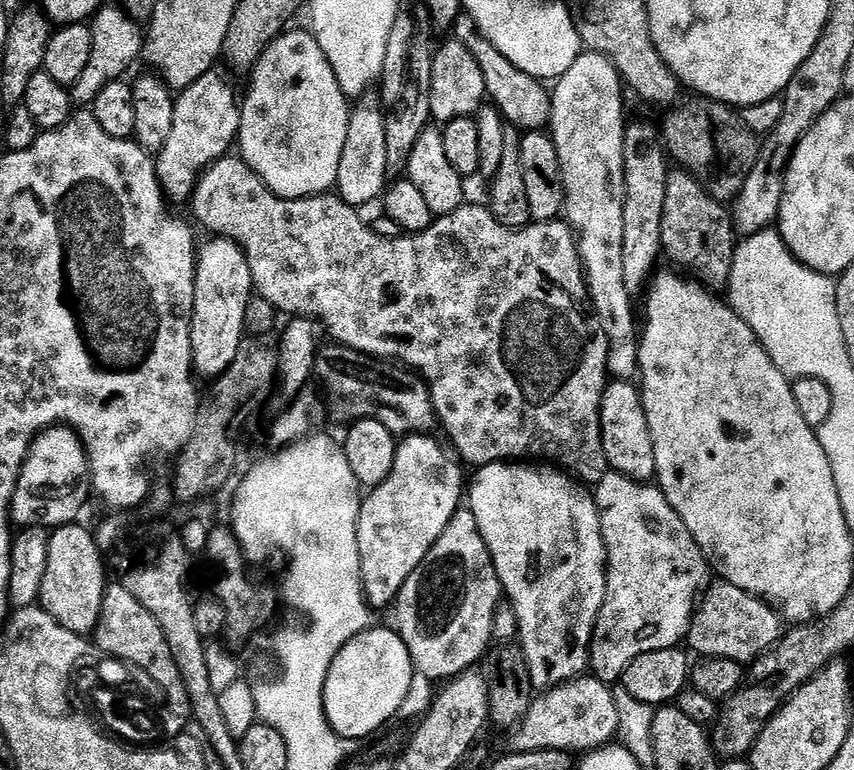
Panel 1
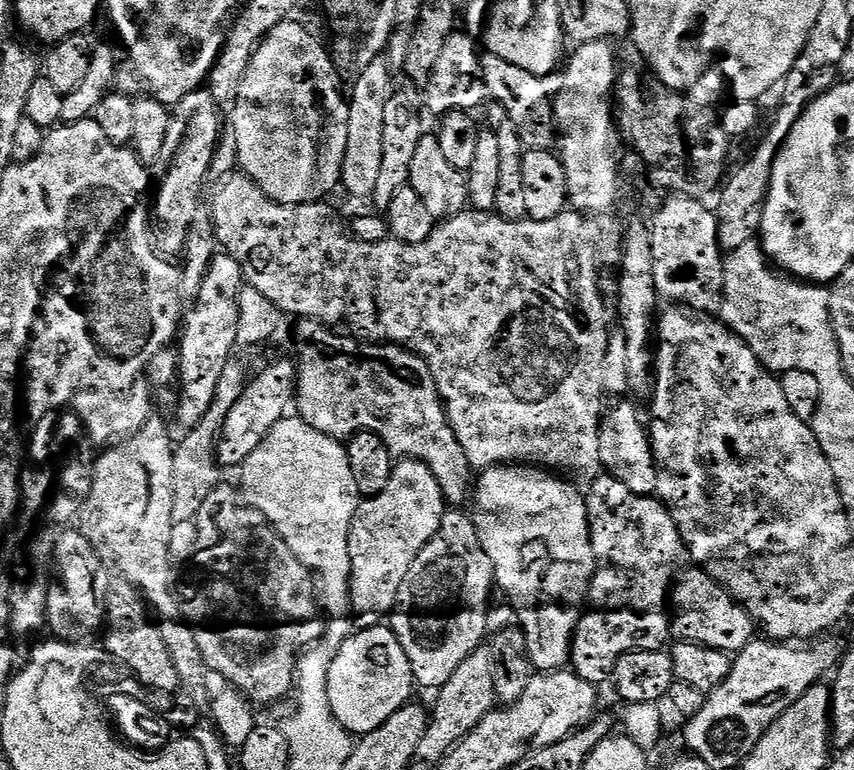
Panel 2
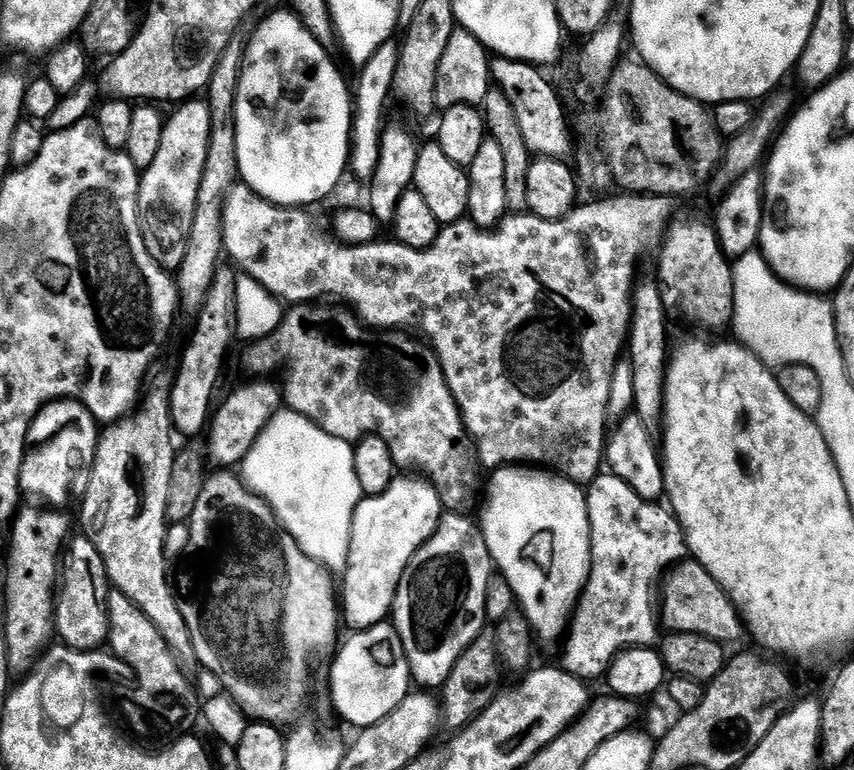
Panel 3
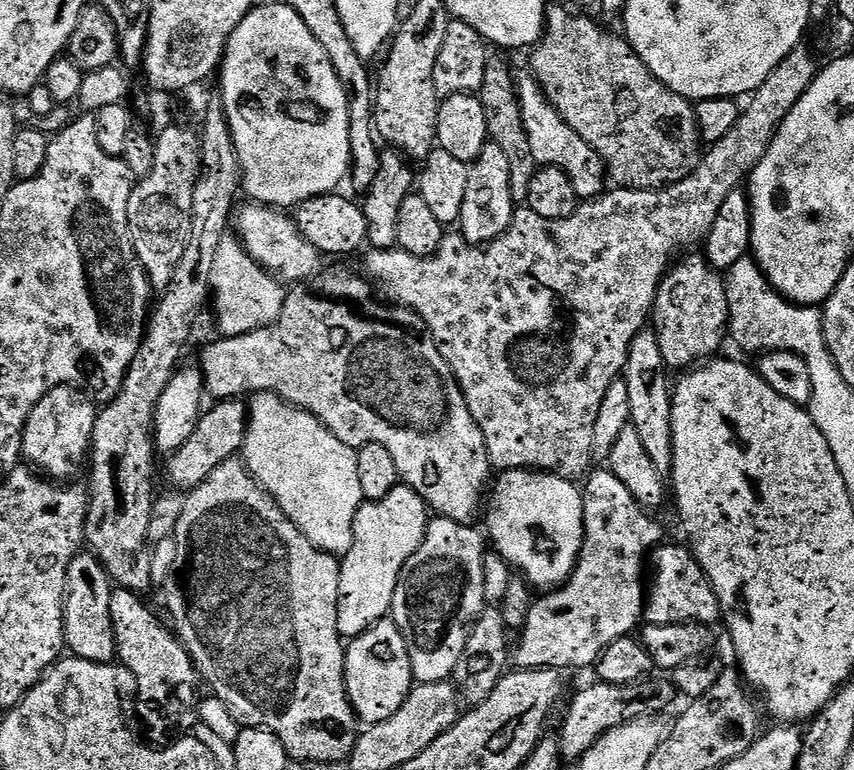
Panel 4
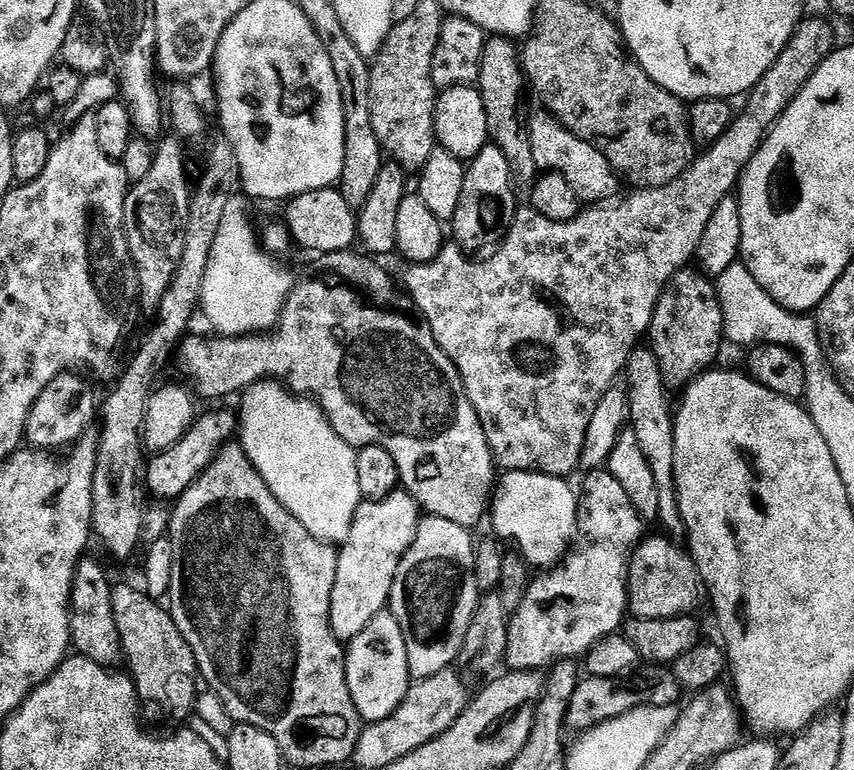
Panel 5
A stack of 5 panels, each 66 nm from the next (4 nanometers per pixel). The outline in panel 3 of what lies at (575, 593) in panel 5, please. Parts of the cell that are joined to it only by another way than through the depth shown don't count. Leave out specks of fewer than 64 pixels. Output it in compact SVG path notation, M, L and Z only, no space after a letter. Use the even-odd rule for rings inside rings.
M601 474L587 485L586 495L588 497L588 517L592 519L592 569L588 575L588 581L584 586L584 592L580 595L580 600L577 601L574 611L570 616L570 627L566 632L566 639L568 638L568 653L564 656L562 667L565 672L569 672L572 676L578 676L585 682L596 680L607 673L609 666L612 664L612 659L623 652L625 648L631 646L633 648L647 648L655 645L658 640L656 636L656 624L658 628L658 616L654 611L654 604L652 608L652 587L661 579L662 573L665 570L671 569L673 566L680 563L686 556L686 545L684 543L684 527L680 525L680 521L676 519L675 515L667 507L659 508L659 503L651 500L643 500L638 494L634 494L634 490L630 490L630 486L626 486L626 482L622 482L622 478L613 476L611 474Z

